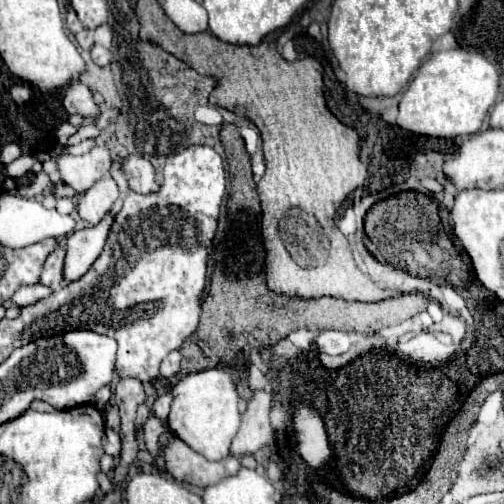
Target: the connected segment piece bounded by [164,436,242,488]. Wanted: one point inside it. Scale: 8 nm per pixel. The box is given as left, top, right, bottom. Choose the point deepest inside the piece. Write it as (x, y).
(182, 462)

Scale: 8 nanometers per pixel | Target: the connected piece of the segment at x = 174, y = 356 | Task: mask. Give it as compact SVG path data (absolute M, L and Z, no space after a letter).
M178 350L170 352L170 354L162 360L162 364L160 364L160 374L162 374L164 378L172 378L174 374L178 374L178 372L180 372L180 360L182 360L182 354L180 354Z

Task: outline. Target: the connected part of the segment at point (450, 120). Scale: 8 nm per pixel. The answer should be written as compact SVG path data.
M462 48L432 52L402 94L396 124L408 132L434 138L474 134L480 130L490 106L496 102L498 86L498 70L482 54Z

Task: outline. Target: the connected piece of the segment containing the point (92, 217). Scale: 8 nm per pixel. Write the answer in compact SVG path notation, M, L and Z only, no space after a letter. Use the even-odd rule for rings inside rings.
M112 176L100 178L90 190L86 190L78 200L78 214L90 224L98 224L112 208L118 198L118 186Z

